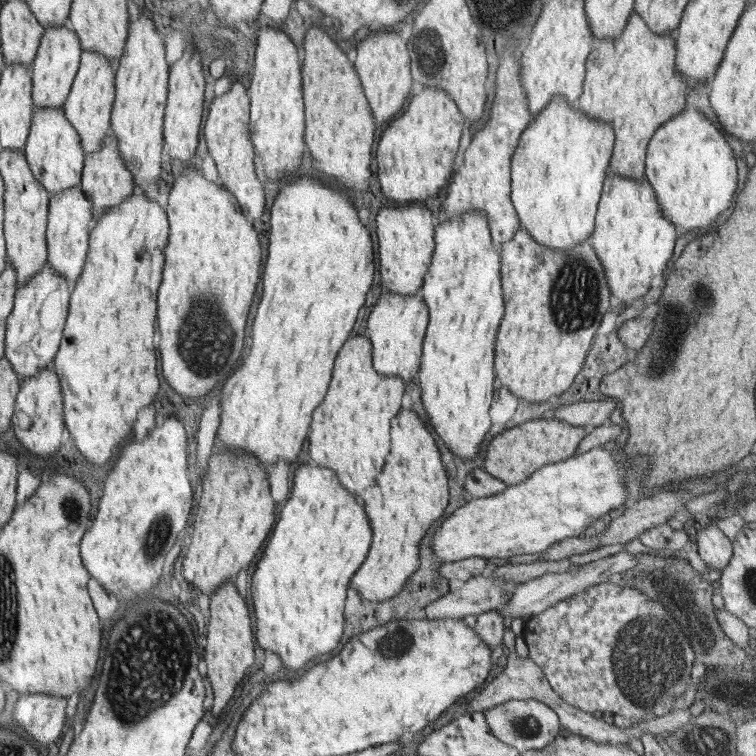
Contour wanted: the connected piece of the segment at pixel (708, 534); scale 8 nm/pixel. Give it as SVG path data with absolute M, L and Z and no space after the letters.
M708 525L700 529L696 535L694 545L697 546L698 554L705 560L709 568L722 570L729 565L734 554L732 540L722 534L714 525Z

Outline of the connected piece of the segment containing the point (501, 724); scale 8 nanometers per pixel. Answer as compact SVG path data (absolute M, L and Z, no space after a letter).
M533 698L509 699L504 704L484 709L483 713L490 727L490 734L519 751L540 750L548 746L557 738L562 727L557 711L545 702Z

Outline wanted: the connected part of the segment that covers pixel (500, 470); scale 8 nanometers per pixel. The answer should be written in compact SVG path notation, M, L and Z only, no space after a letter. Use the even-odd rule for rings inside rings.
M556 418L534 419L502 429L488 441L482 470L502 480L507 486L518 485L544 466L574 457L580 441L588 433L584 427L577 427Z

